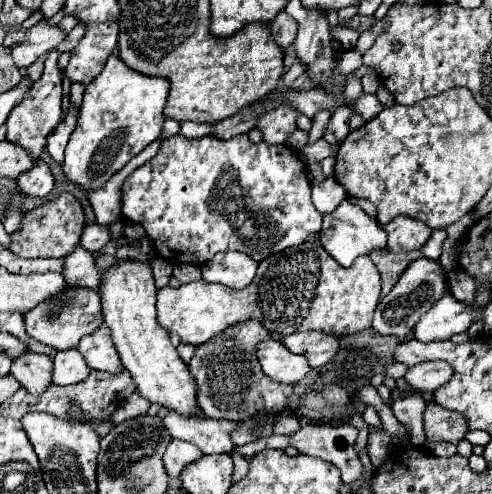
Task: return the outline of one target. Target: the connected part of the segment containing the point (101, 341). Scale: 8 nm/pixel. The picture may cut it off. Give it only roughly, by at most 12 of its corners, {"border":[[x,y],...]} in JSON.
{"border":[[104,324],[76,350],[94,370],[112,374],[122,362]]}

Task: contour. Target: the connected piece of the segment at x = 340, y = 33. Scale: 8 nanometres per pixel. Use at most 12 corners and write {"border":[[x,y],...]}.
{"border":[[340,26],[330,28],[330,36],[344,50],[354,48],[358,32]]}

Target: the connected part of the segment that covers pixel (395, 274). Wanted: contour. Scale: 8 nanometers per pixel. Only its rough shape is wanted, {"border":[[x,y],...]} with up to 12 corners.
{"border":[[372,250],[368,256],[382,276],[382,296],[392,290],[422,250],[394,254]]}

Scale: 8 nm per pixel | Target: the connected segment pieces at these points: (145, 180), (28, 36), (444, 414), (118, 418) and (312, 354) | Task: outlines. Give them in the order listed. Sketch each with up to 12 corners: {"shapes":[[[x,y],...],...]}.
{"shapes":[[[166,138],[122,216],[172,264],[320,232],[302,156]],[[42,18],[6,34],[18,68],[28,68],[66,38]],[[436,402],[424,410],[428,440],[456,444],[468,426]],[[138,392],[118,406],[112,420],[120,424],[146,414],[150,402]],[[316,330],[284,336],[288,350],[308,356],[312,368],[328,364],[338,336]]]}

